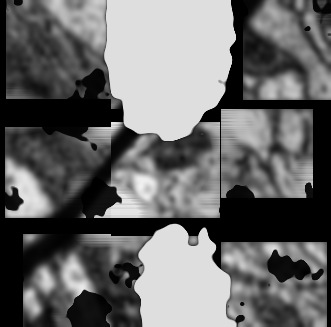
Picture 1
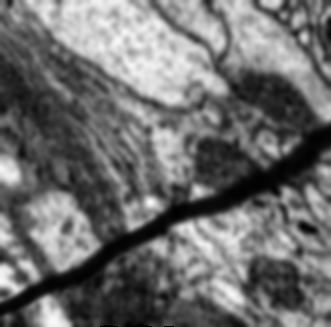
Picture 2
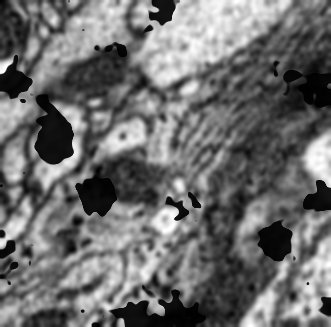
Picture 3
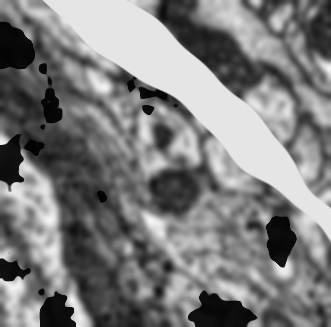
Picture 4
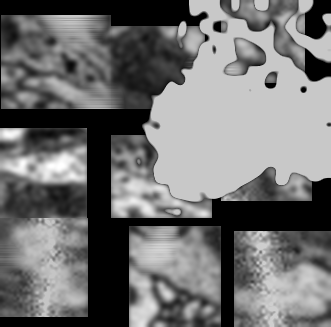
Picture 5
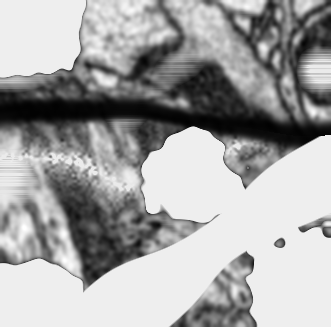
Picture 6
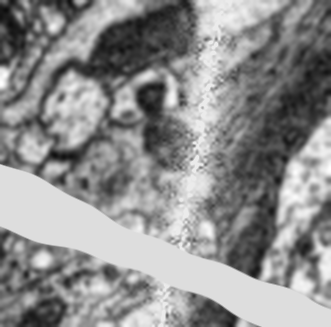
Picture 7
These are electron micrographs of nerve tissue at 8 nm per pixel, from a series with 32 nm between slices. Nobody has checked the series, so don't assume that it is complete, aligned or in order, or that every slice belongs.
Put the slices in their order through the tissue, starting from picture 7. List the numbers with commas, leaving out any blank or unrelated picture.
7, 4, 6, 1, 3, 5, 2

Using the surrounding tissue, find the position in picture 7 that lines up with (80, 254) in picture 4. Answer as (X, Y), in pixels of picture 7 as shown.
(260, 231)

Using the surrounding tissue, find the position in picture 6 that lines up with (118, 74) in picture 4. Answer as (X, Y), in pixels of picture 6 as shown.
(125, 72)

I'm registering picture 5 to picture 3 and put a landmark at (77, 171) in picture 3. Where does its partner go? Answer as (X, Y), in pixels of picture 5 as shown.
(321, 259)

